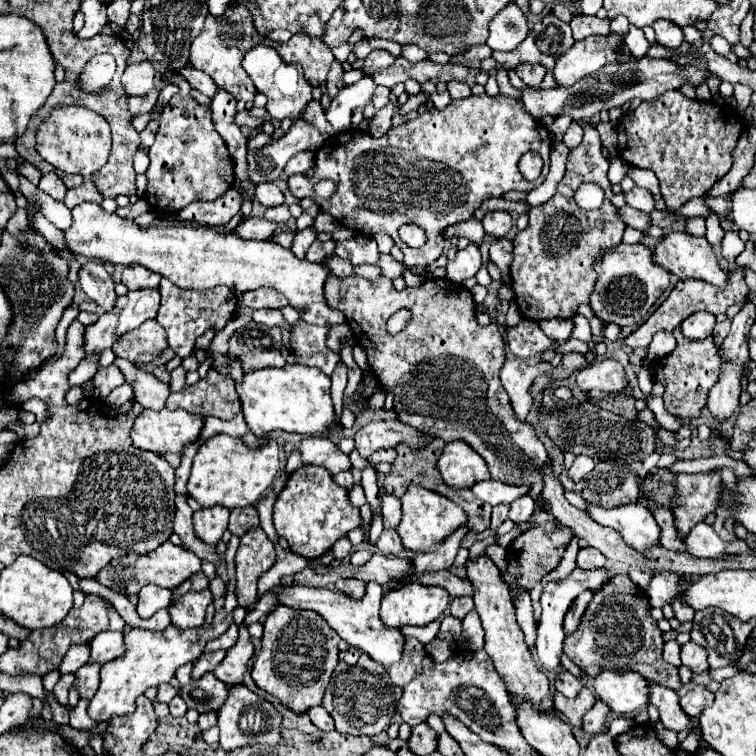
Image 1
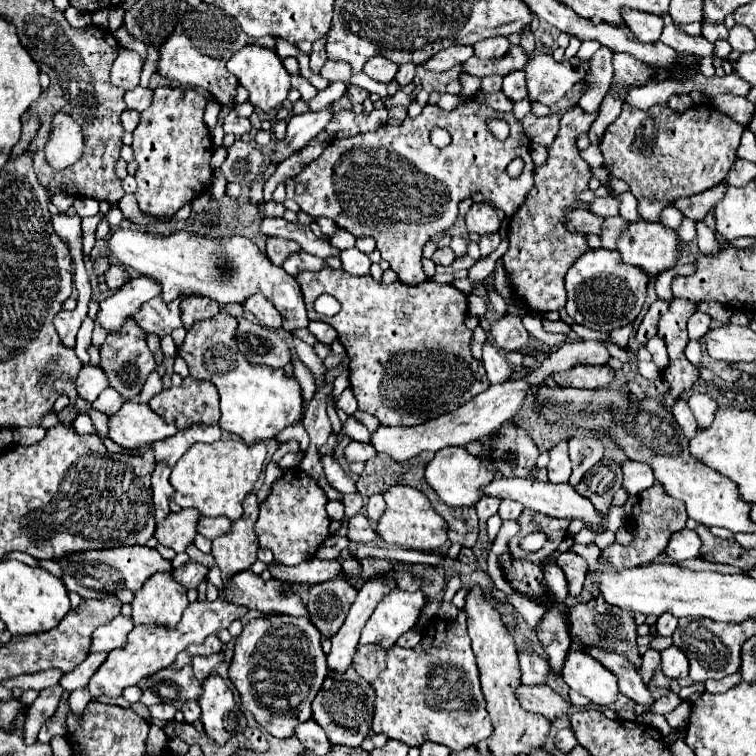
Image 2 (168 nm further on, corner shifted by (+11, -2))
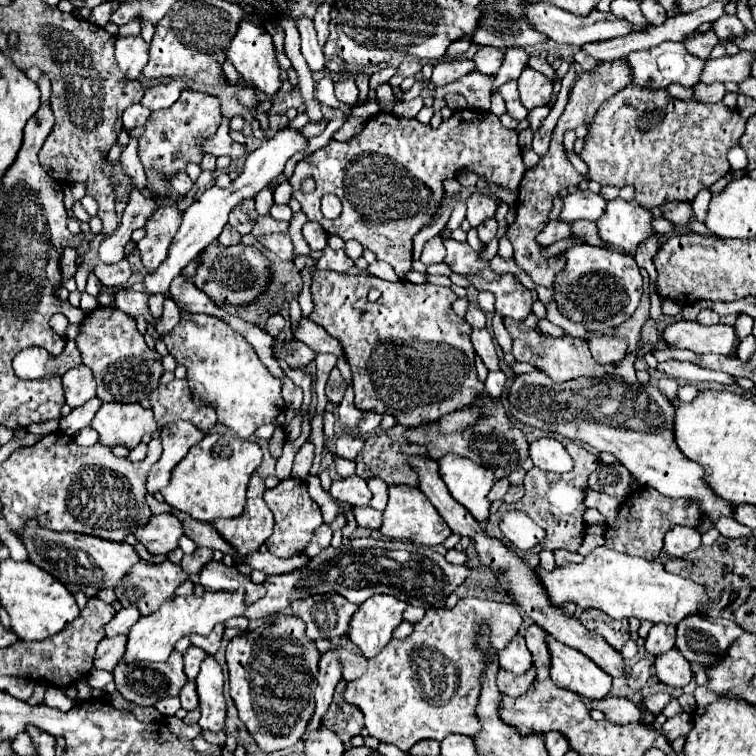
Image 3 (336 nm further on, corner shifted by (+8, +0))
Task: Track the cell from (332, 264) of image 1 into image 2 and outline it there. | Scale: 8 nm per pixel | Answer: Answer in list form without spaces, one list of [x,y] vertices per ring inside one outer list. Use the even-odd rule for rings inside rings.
[[[299,252],[299,254],[293,254],[285,260],[283,268],[291,274],[291,276],[297,276],[301,270],[323,270],[327,268],[327,262],[323,258],[317,258],[317,256],[311,256],[307,252]]]

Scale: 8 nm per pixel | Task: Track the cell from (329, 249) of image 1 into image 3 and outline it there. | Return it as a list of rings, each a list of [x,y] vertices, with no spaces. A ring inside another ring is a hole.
[[[258,216],[256,222],[254,222],[254,228],[252,228],[252,234],[264,236],[264,234],[270,234],[270,232],[288,232],[288,222],[274,220],[270,216]]]

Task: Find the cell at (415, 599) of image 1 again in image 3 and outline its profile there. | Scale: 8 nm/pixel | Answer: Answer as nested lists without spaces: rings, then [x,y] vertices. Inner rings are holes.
[[[388,594],[368,598],[362,606],[358,606],[358,612],[350,620],[350,642],[354,642],[366,658],[376,656],[390,642],[406,608],[408,602]]]

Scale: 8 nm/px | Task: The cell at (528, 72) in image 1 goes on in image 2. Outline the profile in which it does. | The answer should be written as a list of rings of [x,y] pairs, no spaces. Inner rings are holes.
[[[517,70],[513,74],[507,74],[503,78],[503,94],[507,98],[511,98],[513,102],[519,102],[527,96],[527,90],[525,90],[525,72]]]

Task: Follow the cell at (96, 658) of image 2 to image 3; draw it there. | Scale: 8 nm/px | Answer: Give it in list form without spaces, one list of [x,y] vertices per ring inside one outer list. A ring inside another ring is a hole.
[[[126,636],[104,638],[104,640],[98,644],[96,658],[94,658],[94,668],[112,670],[112,668],[118,664],[118,660],[124,656],[126,642],[128,642],[128,638],[126,638]]]

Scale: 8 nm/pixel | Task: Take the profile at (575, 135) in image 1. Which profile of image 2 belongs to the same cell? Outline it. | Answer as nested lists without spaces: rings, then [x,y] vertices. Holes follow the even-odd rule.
[[[527,114],[521,124],[525,134],[529,134],[529,140],[535,144],[543,144],[549,146],[553,142],[553,138],[557,136],[557,126],[559,126],[561,116],[559,114],[551,114],[545,118],[537,118],[535,114]]]

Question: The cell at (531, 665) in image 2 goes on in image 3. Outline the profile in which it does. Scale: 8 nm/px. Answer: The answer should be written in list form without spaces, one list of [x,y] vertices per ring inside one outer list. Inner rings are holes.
[[[520,634],[514,636],[514,640],[510,640],[510,644],[498,652],[498,662],[504,670],[520,676],[524,674],[530,666],[532,666],[532,658],[530,652],[524,644],[524,638]]]

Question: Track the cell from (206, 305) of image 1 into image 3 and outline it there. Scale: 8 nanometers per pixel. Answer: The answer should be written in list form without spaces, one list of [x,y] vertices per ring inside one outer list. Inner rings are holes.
[[[118,290],[116,292],[116,302],[114,306],[120,308],[122,312],[126,312],[128,316],[144,316],[148,322],[154,324],[150,312],[148,312],[148,296],[142,292],[134,292],[134,290]]]

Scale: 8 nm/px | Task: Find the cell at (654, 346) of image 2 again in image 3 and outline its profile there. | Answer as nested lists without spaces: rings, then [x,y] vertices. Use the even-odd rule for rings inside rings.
[[[668,360],[668,362],[658,364],[658,372],[666,374],[666,376],[672,376],[672,378],[678,378],[678,380],[686,380],[686,382],[718,382],[718,384],[724,384],[724,386],[734,384],[734,378],[730,374],[712,372],[712,370],[696,366],[692,362]]]

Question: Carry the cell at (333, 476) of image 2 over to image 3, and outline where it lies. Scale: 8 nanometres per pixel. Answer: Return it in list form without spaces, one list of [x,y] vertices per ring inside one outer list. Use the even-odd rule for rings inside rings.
[[[350,476],[348,480],[332,482],[330,496],[334,500],[346,502],[346,504],[350,504],[354,508],[356,506],[368,506],[368,500],[372,498],[368,484],[362,478],[358,478],[358,476]]]

